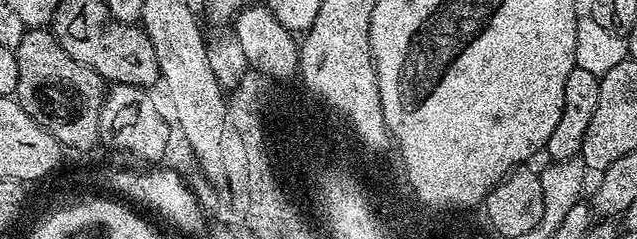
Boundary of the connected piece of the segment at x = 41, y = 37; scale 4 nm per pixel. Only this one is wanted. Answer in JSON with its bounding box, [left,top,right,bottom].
[16,28,107,150]

